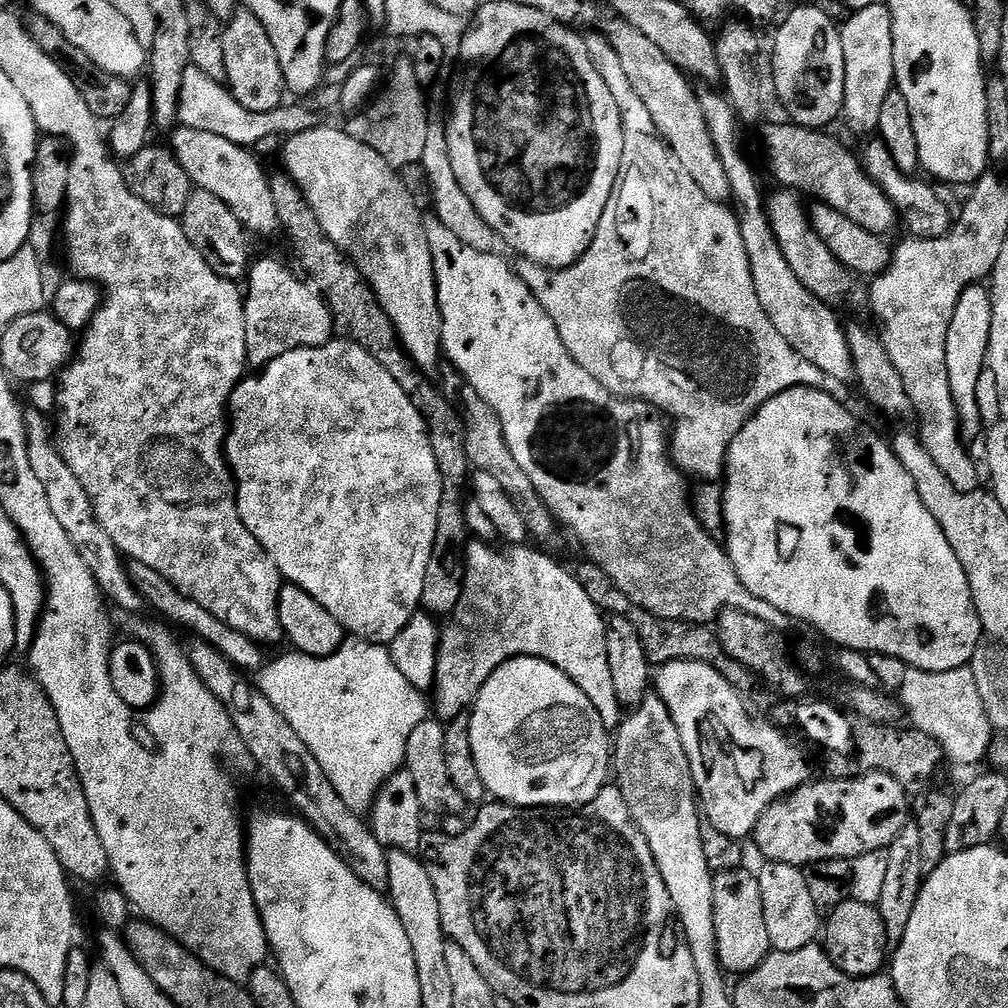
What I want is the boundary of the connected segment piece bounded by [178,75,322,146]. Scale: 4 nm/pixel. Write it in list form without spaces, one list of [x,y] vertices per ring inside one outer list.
[[[201,75],[199,79],[200,84],[192,79],[187,81],[186,92],[192,97],[189,100],[188,97],[181,99],[180,102],[178,120],[185,128],[210,130],[210,134],[218,134],[221,138],[230,138],[230,142],[235,144],[256,146],[252,144],[262,143],[267,136],[272,136],[275,132],[281,132],[281,137],[287,138],[311,128],[321,127],[322,120],[320,120],[319,114],[304,104],[290,105],[291,103],[289,103],[287,106],[276,108],[273,112],[246,110],[246,106],[239,104],[221,81],[212,80],[205,75]]]

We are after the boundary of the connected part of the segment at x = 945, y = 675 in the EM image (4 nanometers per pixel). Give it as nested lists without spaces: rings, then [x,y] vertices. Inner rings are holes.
[[[954,666],[952,670],[930,672],[928,668],[909,668],[906,672],[904,684],[898,691],[898,698],[905,715],[910,718],[909,723],[920,732],[929,734],[939,742],[945,757],[962,766],[976,764],[986,760],[994,742],[994,729],[989,722],[985,706],[982,705],[981,694],[978,693],[977,683],[971,667]]]

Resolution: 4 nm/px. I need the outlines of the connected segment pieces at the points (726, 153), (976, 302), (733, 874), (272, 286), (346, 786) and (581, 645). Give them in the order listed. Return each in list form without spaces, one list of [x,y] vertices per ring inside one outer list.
[[[700,92],[700,106],[706,118],[706,126],[710,130],[710,138],[714,142],[714,150],[718,150],[718,158],[722,158],[722,170],[726,170],[726,178],[730,178],[730,190],[734,201],[734,211],[740,222],[742,242],[746,244],[746,258],[750,260],[750,274],[754,278],[754,290],[758,294],[758,302],[762,302],[762,310],[766,310],[766,318],[774,322],[774,327],[794,350],[806,362],[814,362],[818,370],[830,374],[845,382],[855,381],[856,370],[854,358],[850,356],[850,346],[846,342],[845,325],[840,324],[831,303],[819,300],[790,270],[790,262],[782,254],[778,240],[774,238],[772,227],[768,221],[766,200],[760,197],[760,184],[756,181],[756,172],[748,165],[744,157],[744,148],[740,145],[741,125],[736,118],[727,95],[716,92]]]
[[[983,283],[971,284],[958,298],[954,318],[946,334],[946,370],[950,378],[950,394],[954,394],[954,406],[960,419],[960,435],[965,441],[973,442],[985,431],[986,425],[980,418],[978,408],[978,378],[986,371],[988,343],[992,329],[992,294]]]
[[[741,866],[729,872],[717,872],[712,881],[718,958],[720,967],[728,974],[752,972],[773,951],[770,934],[766,934],[760,878],[755,871],[747,872],[746,869]]]
[[[260,260],[255,264],[256,261],[247,269],[248,292],[246,288],[244,296],[249,365],[263,366],[294,347],[326,344],[333,339],[334,317],[319,292],[309,287],[295,271],[292,273],[286,265],[276,260]]]
[[[348,638],[330,657],[305,656],[297,650],[289,651],[285,656],[278,657],[273,664],[265,663],[255,673],[256,687],[262,694],[266,694],[266,698],[270,698],[270,702],[274,702],[274,706],[278,706],[282,718],[286,718],[286,722],[294,726],[298,738],[302,738],[302,742],[310,746],[310,754],[318,758],[318,766],[326,770],[326,778],[330,778],[334,790],[342,794],[342,802],[346,802],[350,810],[364,814],[374,803],[372,816],[370,815],[372,832],[385,848],[390,847],[400,852],[415,851],[420,845],[420,824],[424,812],[418,802],[410,772],[404,768],[404,759],[406,742],[410,742],[414,726],[430,716],[429,701],[428,704],[424,701],[425,693],[412,688],[410,682],[402,678],[398,666],[394,666],[391,651],[382,644]]]
[[[472,542],[469,543],[468,549],[464,551],[464,589],[462,590],[462,598],[458,602],[456,609],[452,612],[450,619],[445,623],[449,624],[443,625],[440,634],[440,649],[438,650],[438,658],[436,659],[436,683],[434,685],[434,693],[436,692],[436,704],[434,700],[435,715],[444,722],[452,720],[455,716],[465,715],[466,710],[471,709],[472,705],[476,703],[482,686],[486,686],[490,674],[494,674],[494,670],[498,670],[498,666],[502,666],[507,660],[512,660],[516,656],[533,656],[534,658],[545,660],[554,666],[558,666],[558,670],[570,677],[578,686],[578,690],[582,690],[582,694],[586,694],[586,698],[590,698],[590,702],[594,702],[594,710],[598,710],[598,718],[602,718],[602,722],[608,729],[619,729],[622,723],[622,709],[618,698],[614,694],[614,678],[610,678],[610,658],[606,658],[606,634],[608,633],[608,626],[605,614],[600,611],[598,606],[590,602],[589,595],[586,594],[586,591],[584,591],[571,571],[568,570],[567,572],[558,561],[551,560],[548,557],[551,555],[547,551],[528,547],[493,546],[491,544]]]

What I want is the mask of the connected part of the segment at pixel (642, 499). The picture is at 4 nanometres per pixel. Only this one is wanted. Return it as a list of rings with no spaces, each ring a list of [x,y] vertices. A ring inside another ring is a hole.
[[[435,214],[424,216],[424,229],[426,238],[430,242],[430,254],[436,271],[438,302],[442,314],[443,355],[446,357],[447,363],[453,364],[464,375],[465,382],[474,386],[474,390],[478,390],[478,394],[482,394],[482,398],[486,398],[486,402],[490,402],[490,406],[494,406],[494,414],[498,414],[498,418],[502,418],[502,430],[506,434],[506,446],[510,446],[510,454],[514,454],[518,466],[522,466],[522,470],[526,470],[526,475],[534,482],[534,490],[538,490],[538,494],[544,499],[548,509],[552,511],[552,515],[567,531],[569,528],[576,535],[577,542],[588,551],[587,559],[600,566],[613,579],[614,586],[618,590],[622,590],[631,602],[636,603],[642,610],[657,615],[658,618],[707,625],[709,622],[715,621],[725,608],[737,608],[754,614],[754,618],[762,618],[762,622],[766,622],[772,628],[787,629],[786,626],[789,627],[790,624],[788,616],[782,614],[782,610],[770,606],[770,602],[762,602],[762,598],[750,595],[746,586],[742,586],[742,582],[730,562],[725,545],[715,541],[699,524],[699,520],[693,512],[690,490],[688,492],[687,482],[689,483],[689,481],[686,479],[685,473],[672,463],[669,429],[666,427],[665,421],[654,411],[652,405],[644,403],[643,400],[614,395],[610,390],[606,390],[606,386],[598,383],[593,376],[586,374],[586,370],[582,370],[582,366],[578,366],[578,362],[574,362],[574,358],[562,342],[562,334],[558,334],[558,326],[554,326],[554,318],[550,318],[550,314],[546,314],[546,310],[542,310],[542,302],[538,302],[538,298],[534,298],[530,286],[526,286],[526,282],[522,282],[515,267],[511,263],[507,264],[504,256],[482,254],[482,250],[473,250],[470,246],[466,246],[466,242],[458,242],[458,237],[452,231],[446,230],[446,226],[442,226],[442,222]]]

